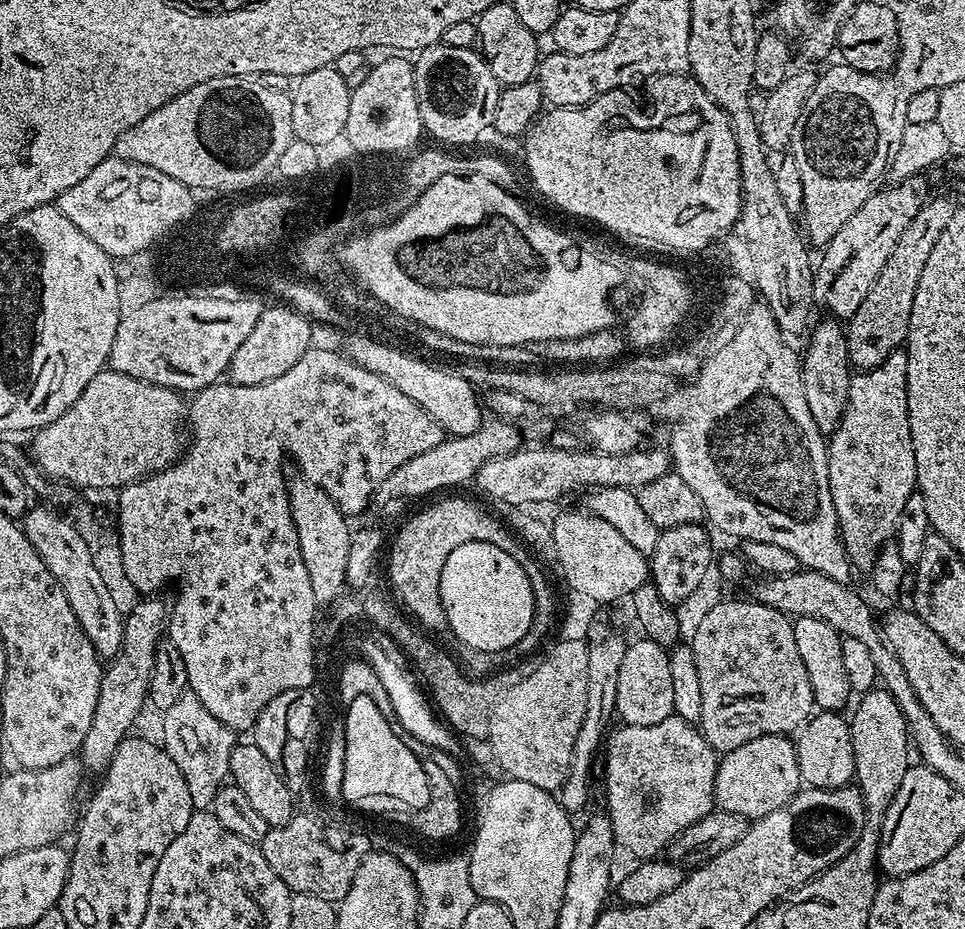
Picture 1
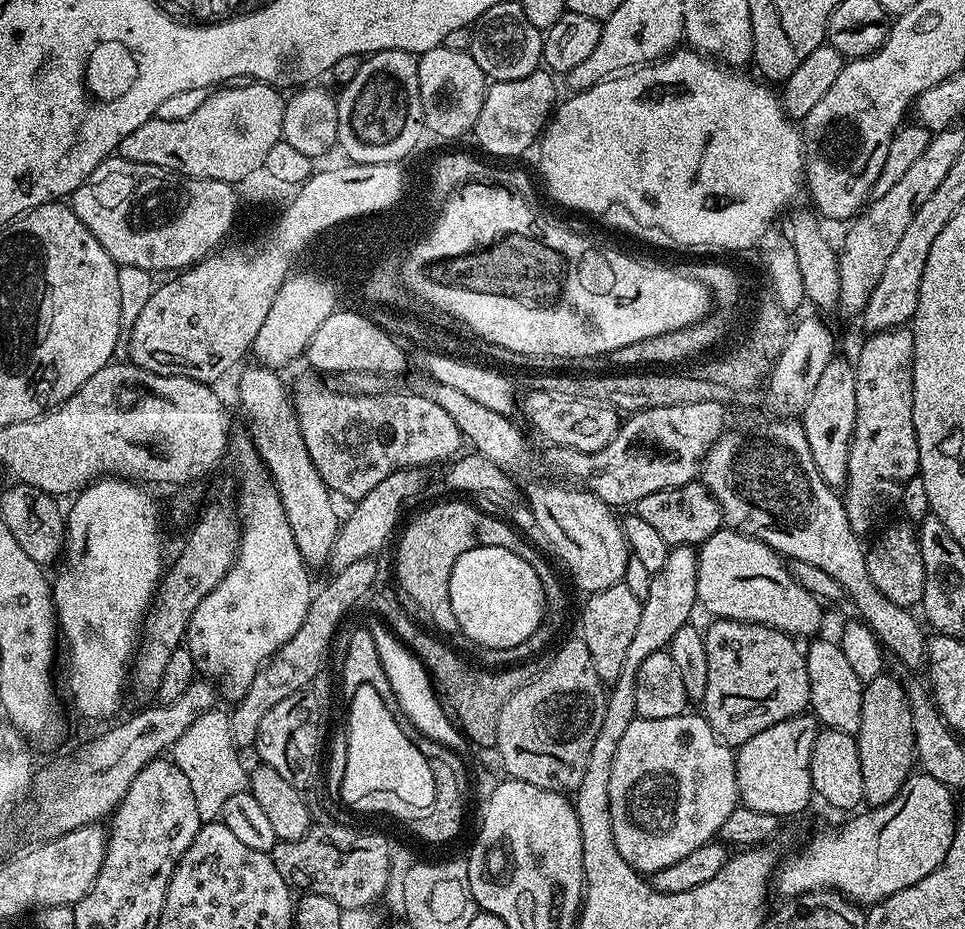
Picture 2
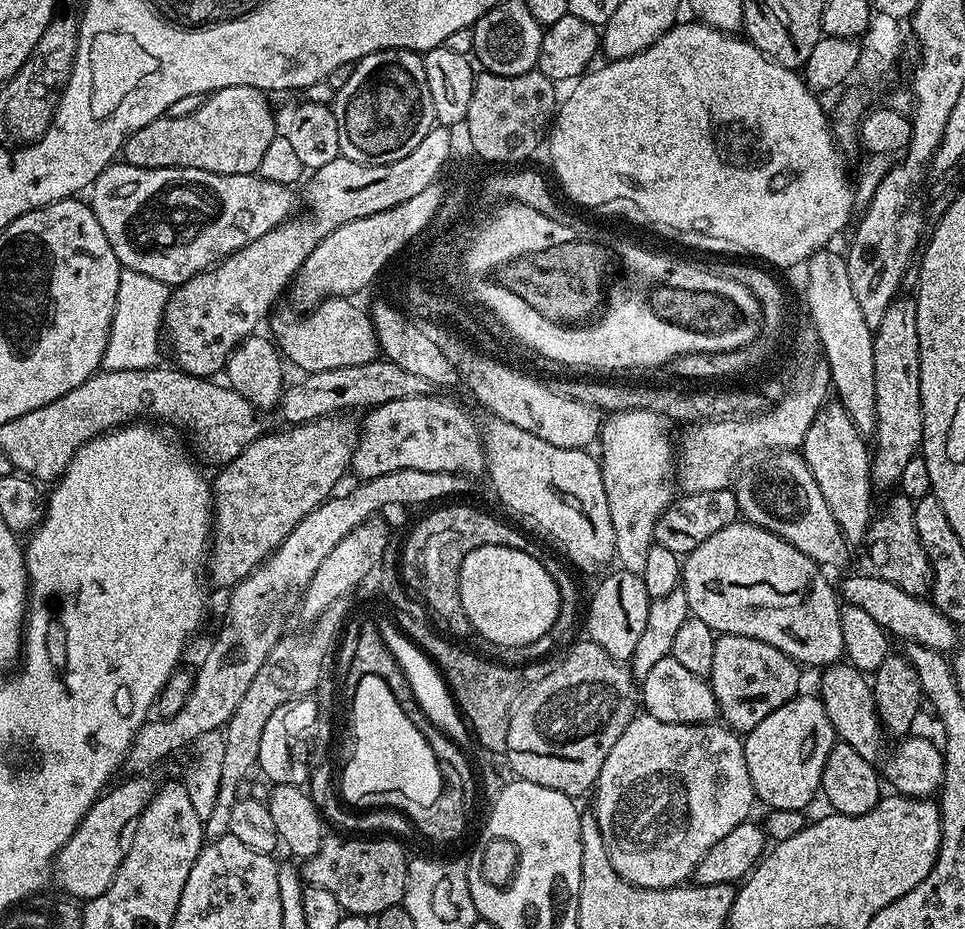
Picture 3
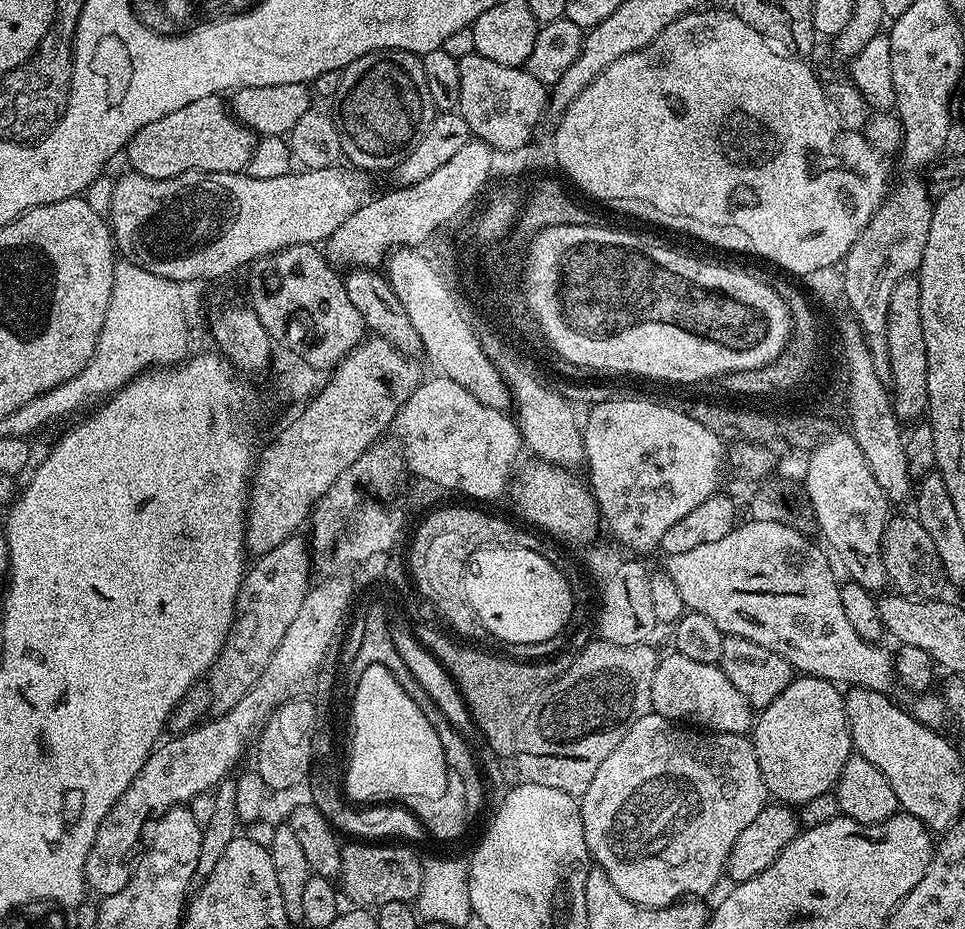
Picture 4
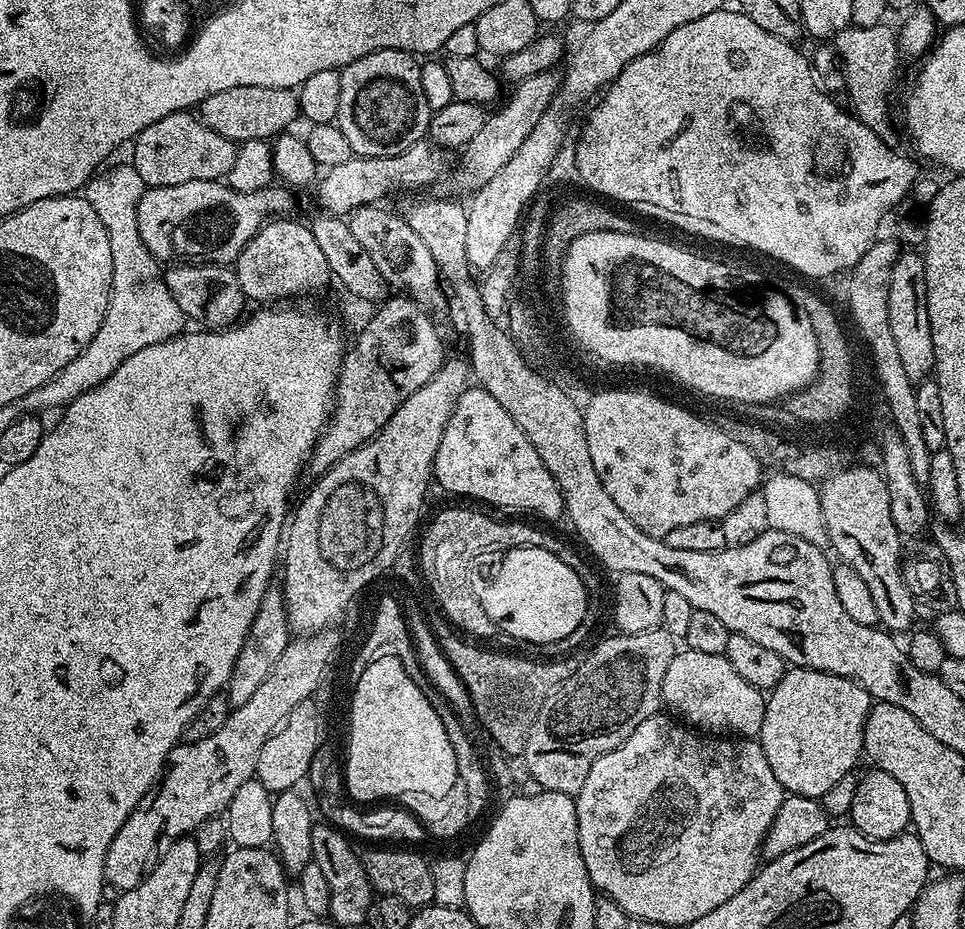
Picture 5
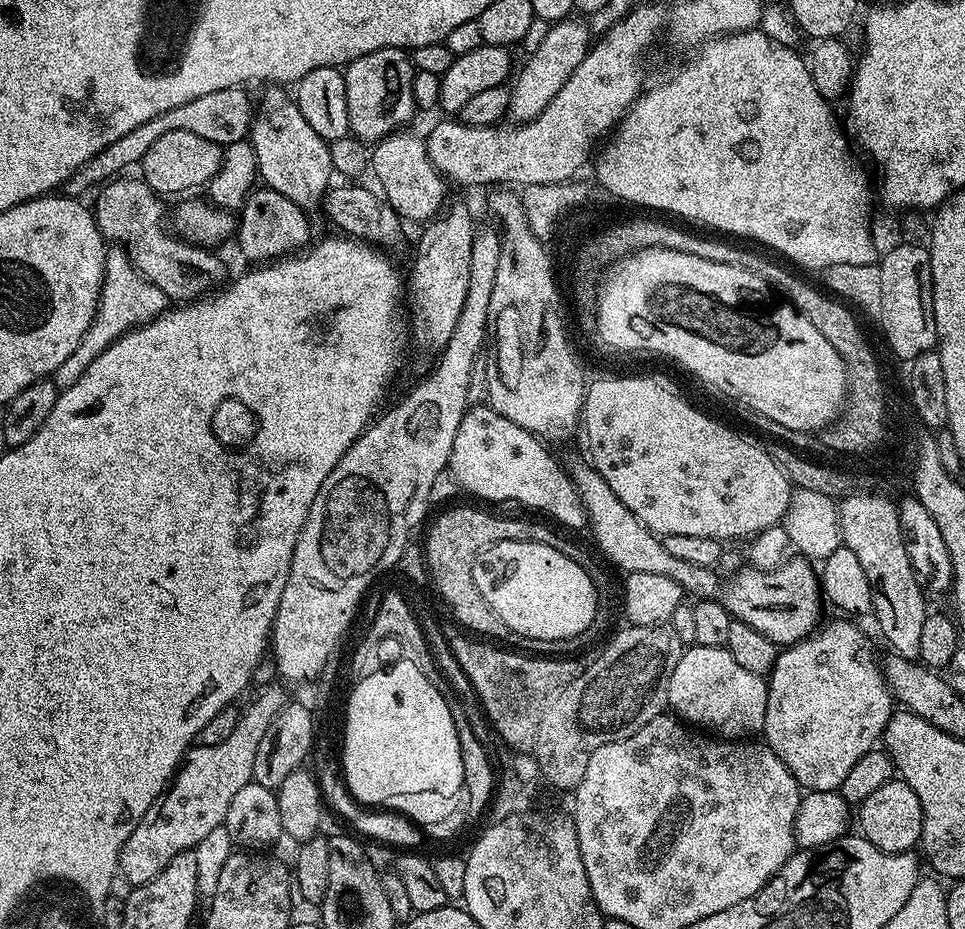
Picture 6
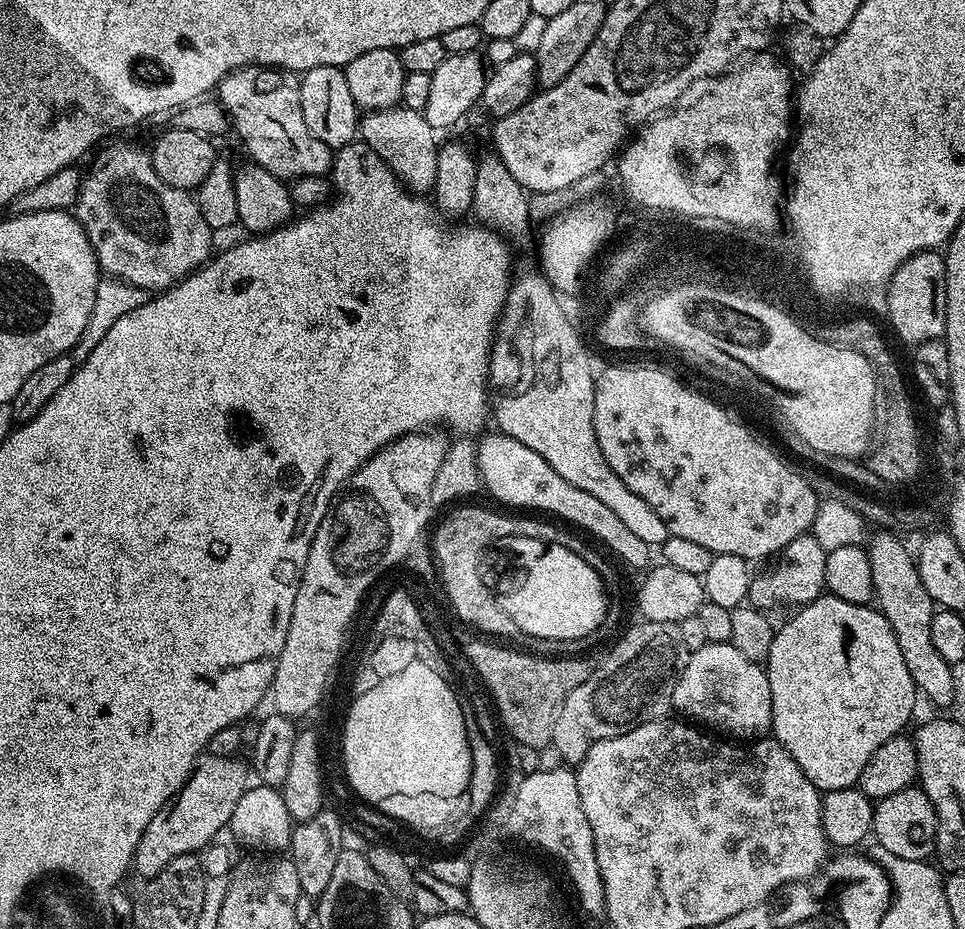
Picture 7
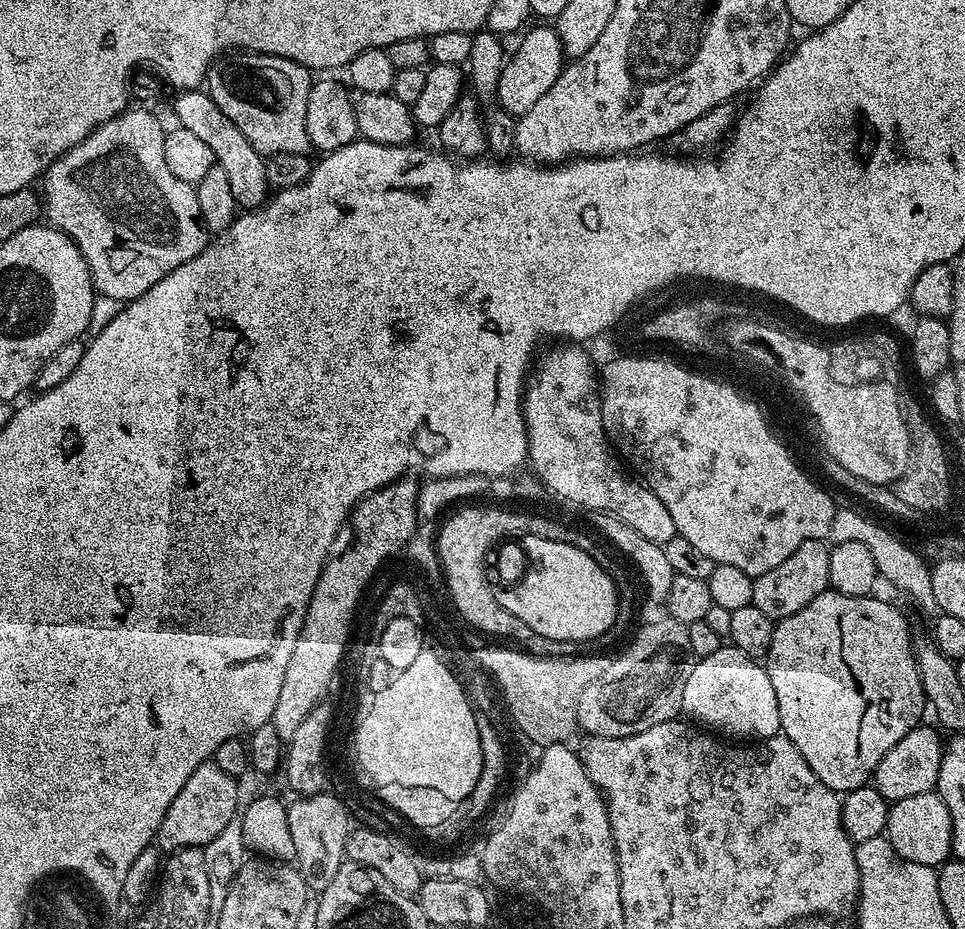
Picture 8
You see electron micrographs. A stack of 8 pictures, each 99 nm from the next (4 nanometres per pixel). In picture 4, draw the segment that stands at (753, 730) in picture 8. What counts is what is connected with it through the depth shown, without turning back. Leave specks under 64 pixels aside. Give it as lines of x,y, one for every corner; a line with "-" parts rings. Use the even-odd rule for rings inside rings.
677,651
671,655
665,655
654,670
652,711
670,721
703,726
710,732
744,734
753,727
754,709
746,702
746,698
742,698
742,694
738,694
734,682
726,678
719,664
694,662

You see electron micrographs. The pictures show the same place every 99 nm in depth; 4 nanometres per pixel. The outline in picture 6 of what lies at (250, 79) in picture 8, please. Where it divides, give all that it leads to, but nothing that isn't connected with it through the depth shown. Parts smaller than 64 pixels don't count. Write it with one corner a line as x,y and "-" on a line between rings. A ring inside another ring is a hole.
268,86
260,96
260,104
255,109
251,120
250,139
254,146
254,154
258,158
258,176
267,187
278,190
278,194
286,194
290,202
294,202
298,207
311,210
321,207
324,193
328,191
333,183
334,169
332,167
332,149
329,141
323,140
310,128
306,118
302,116
302,111
291,95
288,96
283,87

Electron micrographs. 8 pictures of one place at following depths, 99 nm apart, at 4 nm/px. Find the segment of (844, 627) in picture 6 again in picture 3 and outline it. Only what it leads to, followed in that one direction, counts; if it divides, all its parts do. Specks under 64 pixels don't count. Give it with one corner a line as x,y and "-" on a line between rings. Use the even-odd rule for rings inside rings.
798,694
786,706
778,706
774,714
766,714
758,726
754,726
743,737
744,753
746,754
746,770
750,770
750,782
756,791
756,799
762,805
768,804
769,809
804,810
820,792
822,770
826,760
830,758
832,747
838,742
834,726
826,714
826,706
820,701
819,695
804,696

